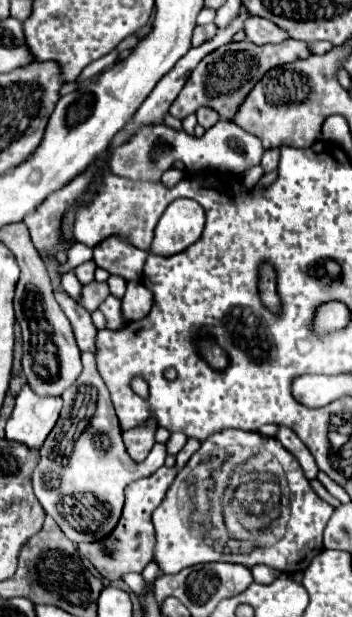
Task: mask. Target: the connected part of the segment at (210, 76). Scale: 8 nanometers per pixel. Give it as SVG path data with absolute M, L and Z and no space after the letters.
M248 40L244 42L230 42L220 46L220 50L214 50L212 54L204 56L200 60L200 64L192 70L192 74L188 76L182 92L178 94L178 98L172 102L170 106L170 114L178 120L184 120L186 116L194 114L198 108L208 106L212 110L216 110L220 114L220 118L234 118L238 106L242 106L244 98L250 94L252 86L256 86L256 82L260 82L260 78L282 64L294 62L294 60L302 60L312 56L310 48L306 46L306 42L300 40L284 40L280 44L252 44Z

